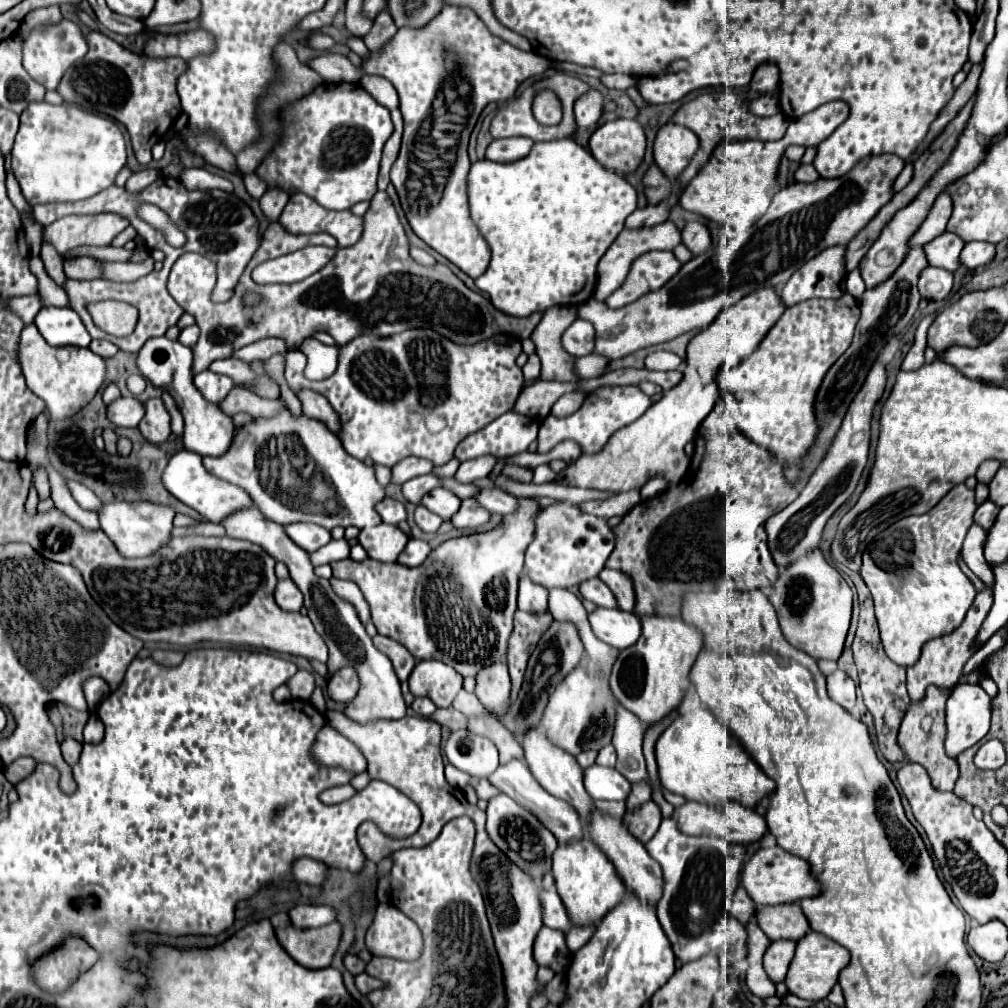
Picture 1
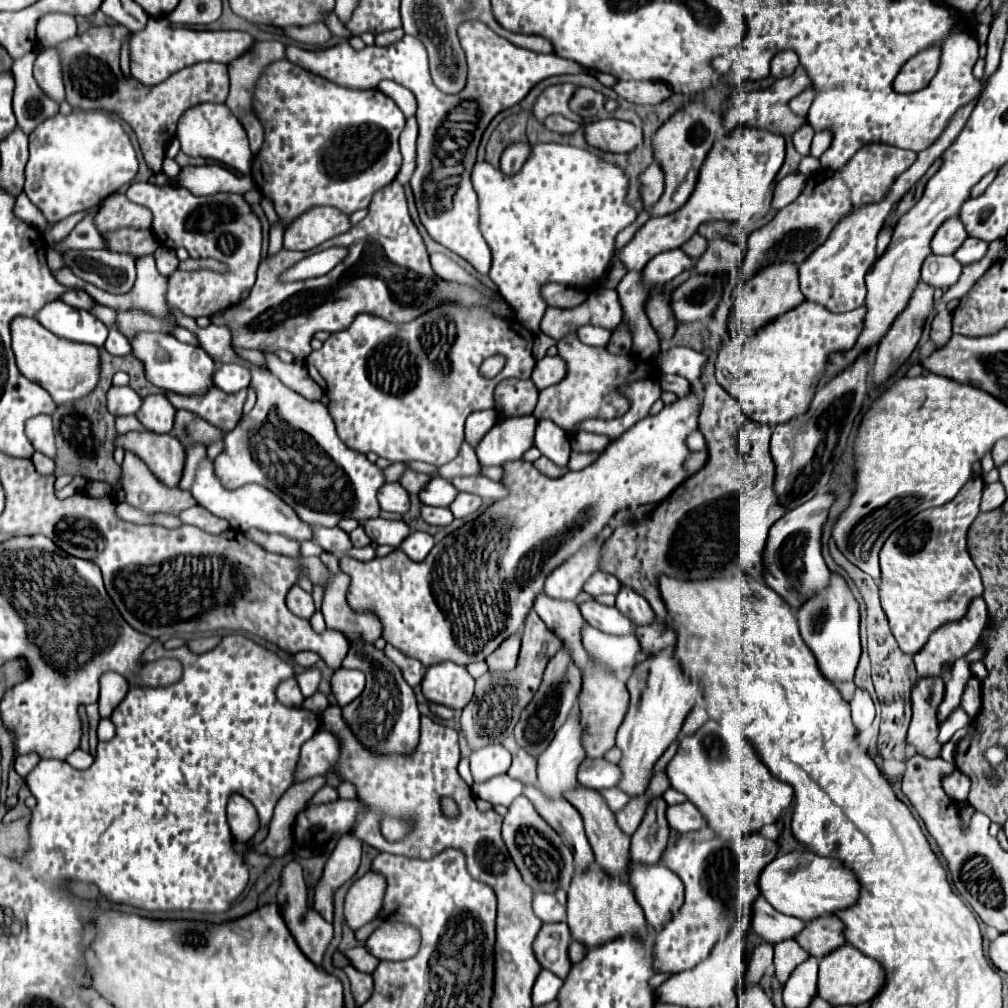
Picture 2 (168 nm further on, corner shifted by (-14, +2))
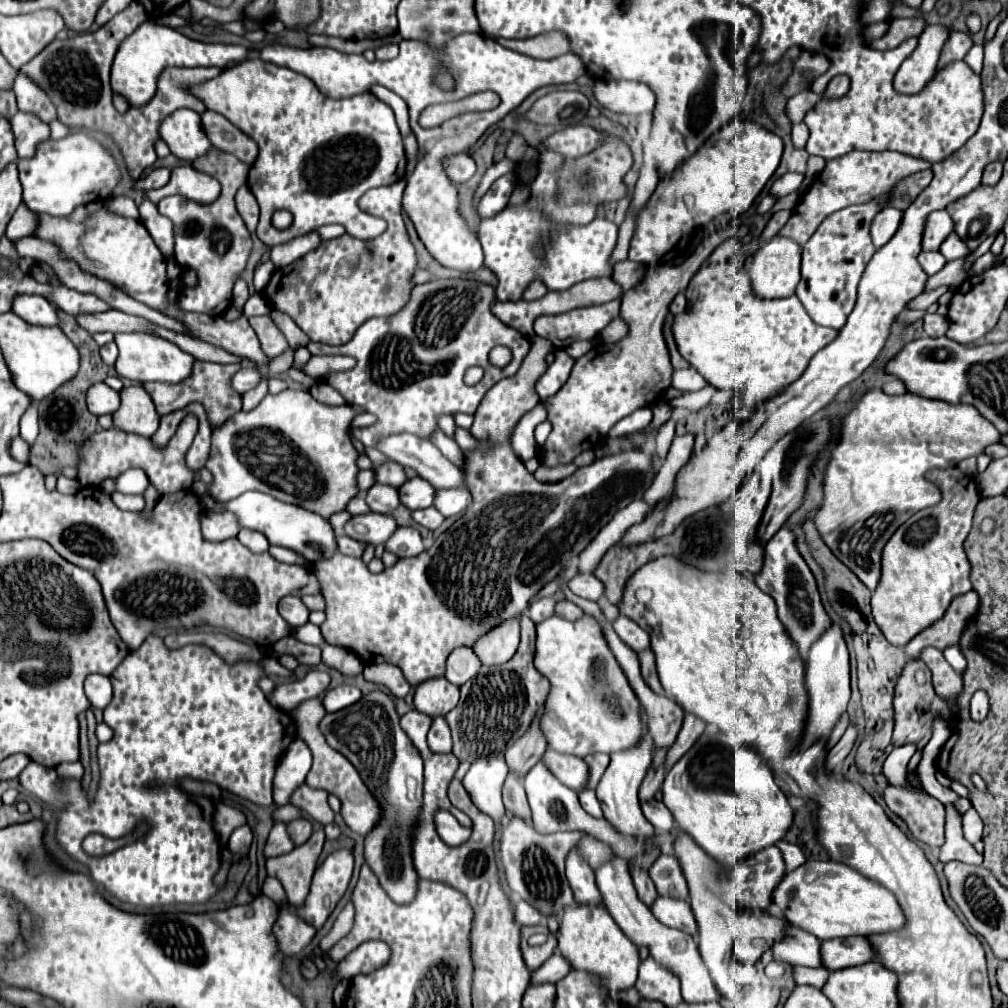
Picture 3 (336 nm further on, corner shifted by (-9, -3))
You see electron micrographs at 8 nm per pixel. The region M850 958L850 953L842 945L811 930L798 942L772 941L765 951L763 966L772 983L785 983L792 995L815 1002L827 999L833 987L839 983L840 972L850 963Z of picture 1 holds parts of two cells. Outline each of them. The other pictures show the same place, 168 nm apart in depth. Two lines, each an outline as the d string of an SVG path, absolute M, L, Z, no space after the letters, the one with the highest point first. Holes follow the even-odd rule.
M811 930L797 942L792 964L789 964L785 980L789 993L812 1002L827 999L833 987L839 983L840 972L850 963L850 958L850 953L842 945L821 935L820 932Z
M789 940L772 941L765 951L763 966L772 983L785 983L789 964L792 964L797 942Z

